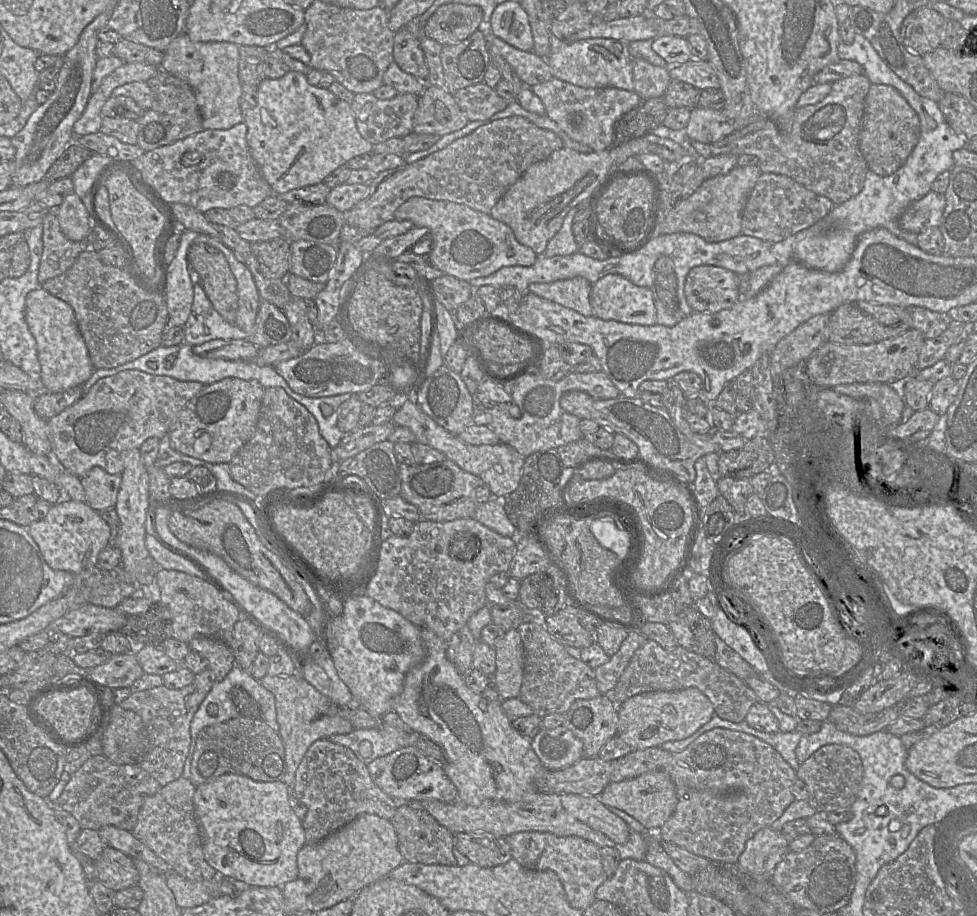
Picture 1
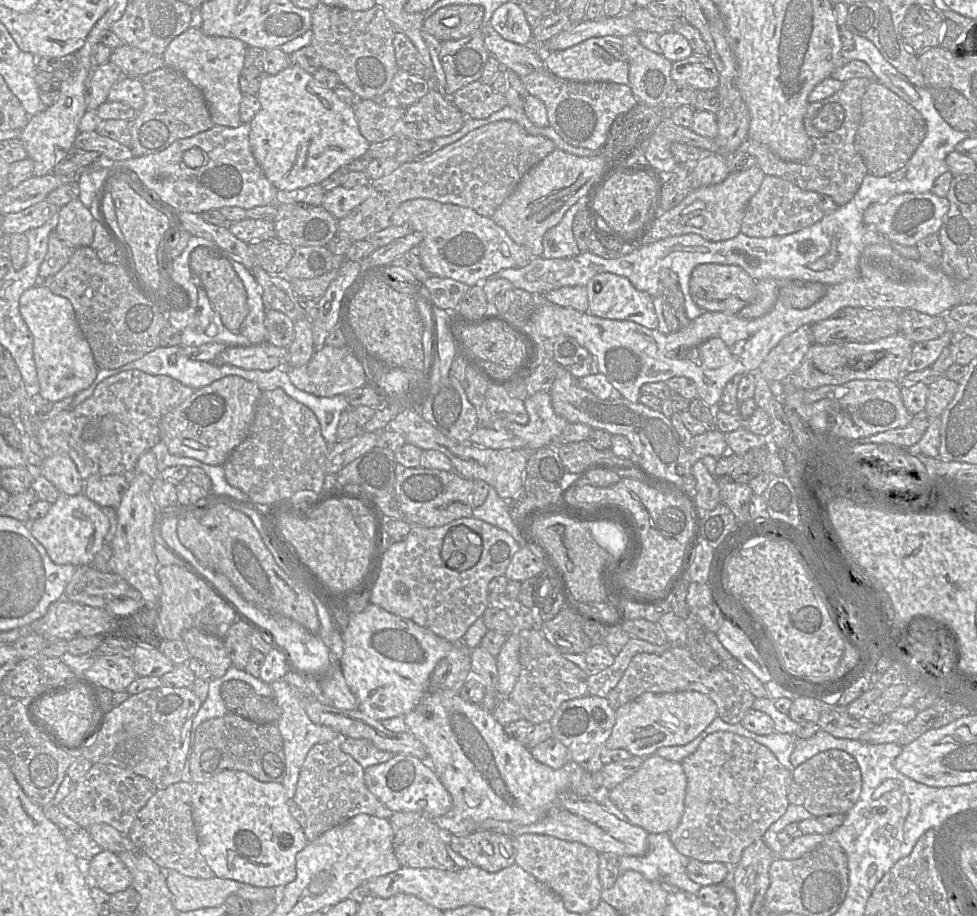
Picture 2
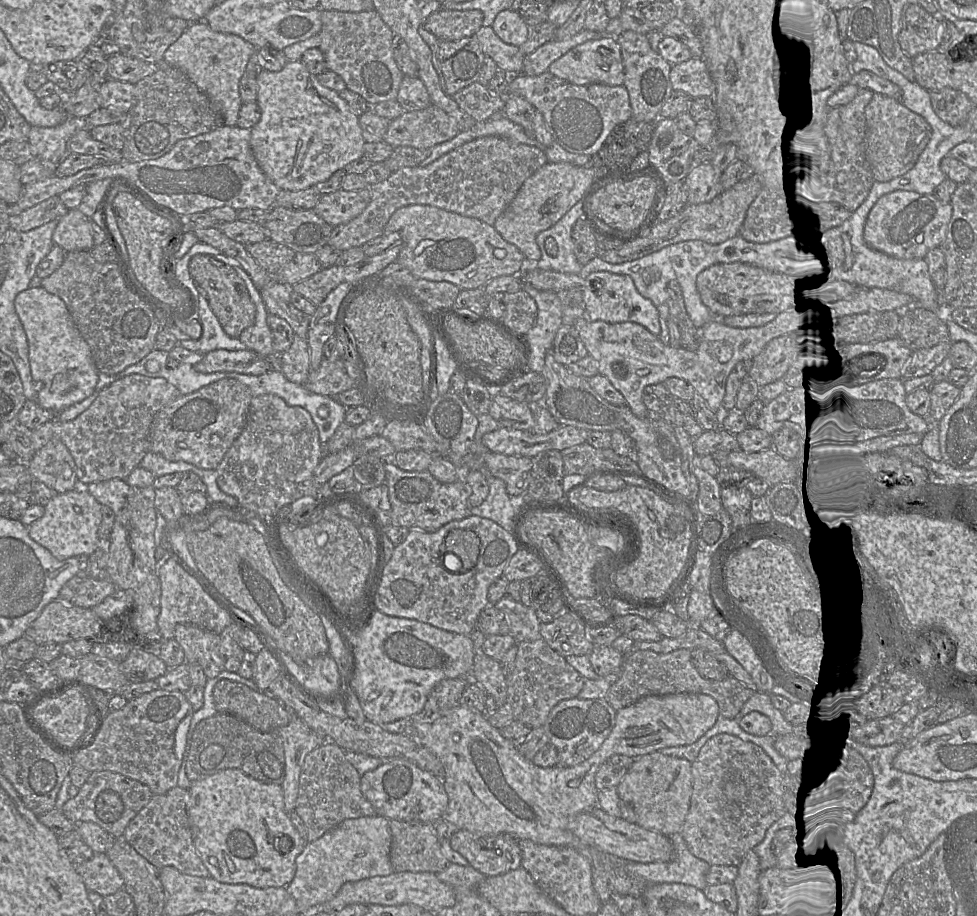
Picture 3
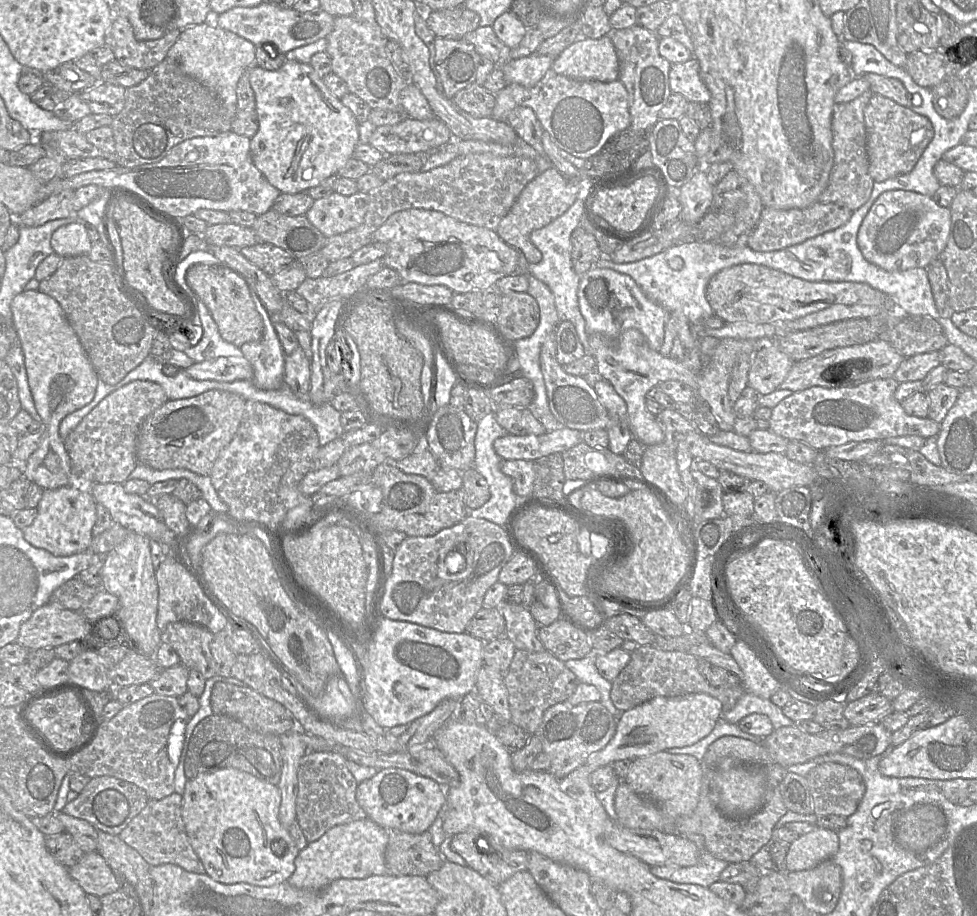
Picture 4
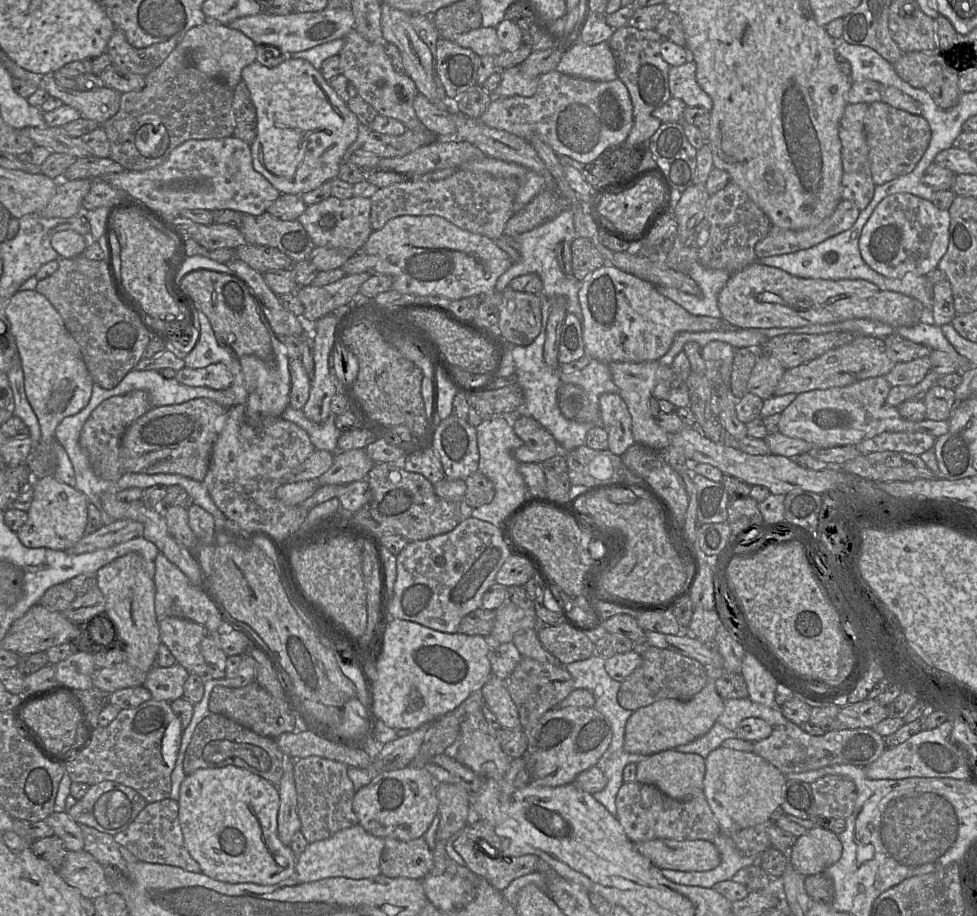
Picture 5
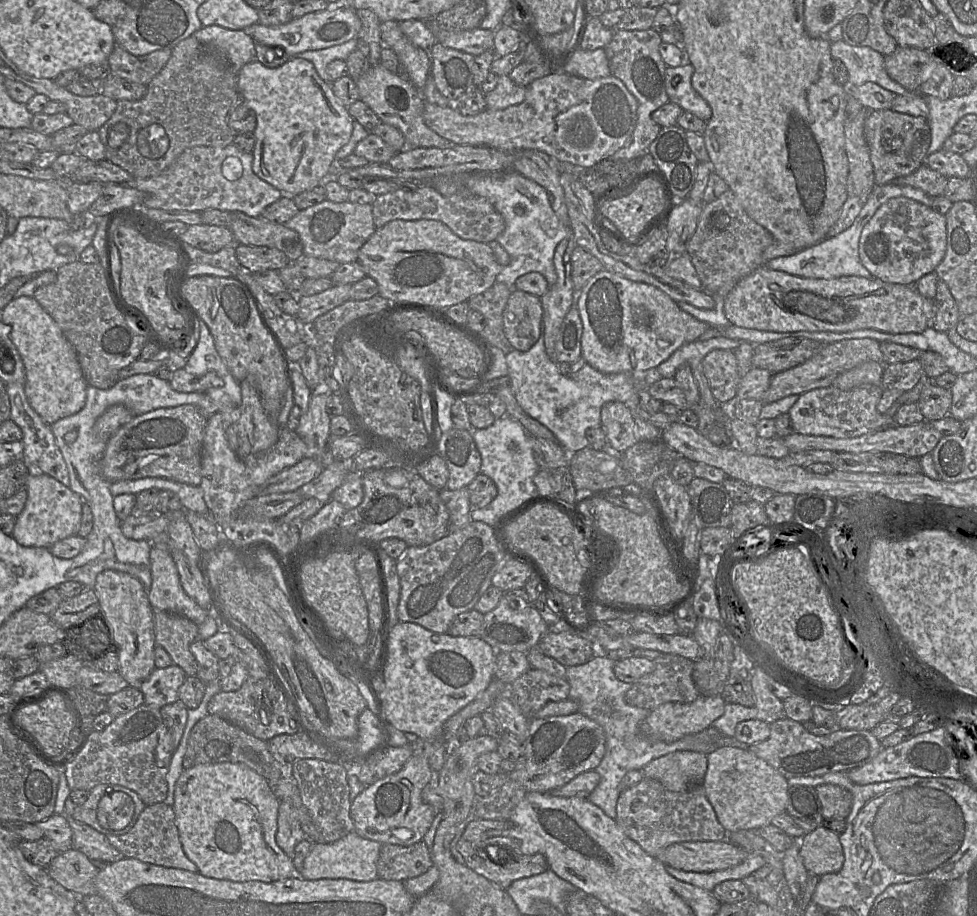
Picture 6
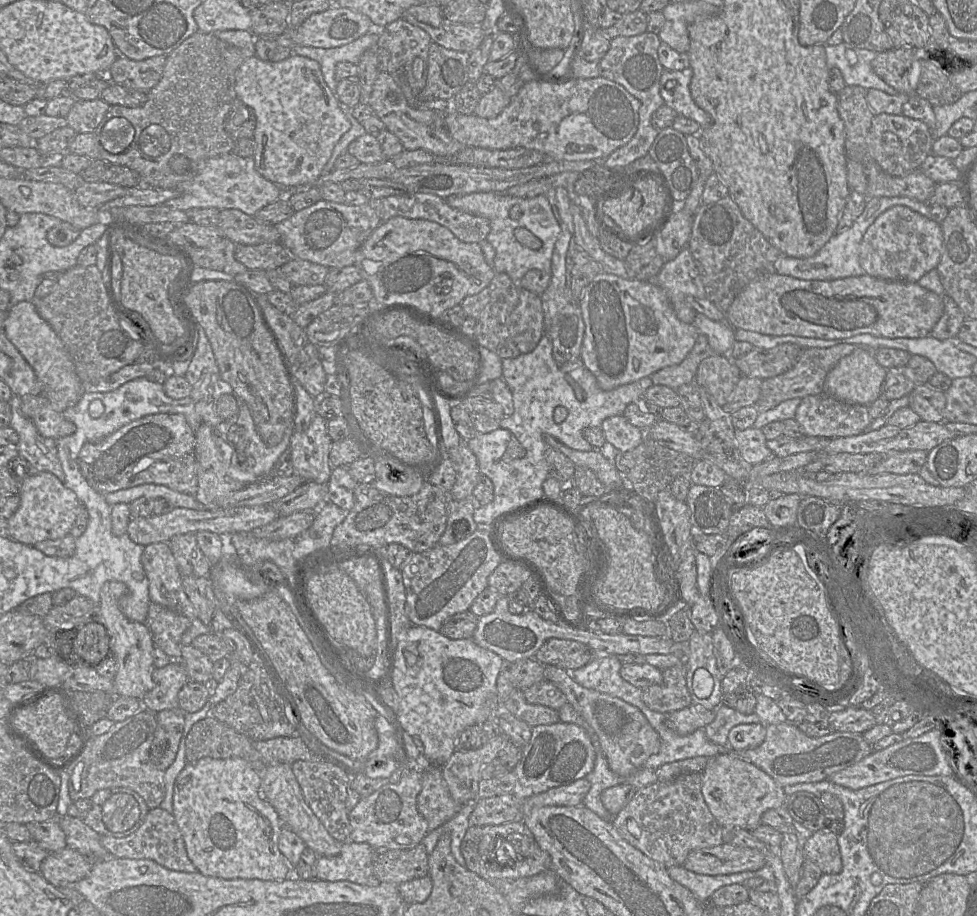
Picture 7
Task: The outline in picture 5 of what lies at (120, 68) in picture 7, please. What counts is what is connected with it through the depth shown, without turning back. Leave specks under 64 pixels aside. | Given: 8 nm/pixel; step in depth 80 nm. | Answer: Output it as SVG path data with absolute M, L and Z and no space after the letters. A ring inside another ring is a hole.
M115 29L108 41L107 53L112 65L119 70L146 77L163 63L177 43L175 39L170 39L146 48L135 48L128 43L121 30Z

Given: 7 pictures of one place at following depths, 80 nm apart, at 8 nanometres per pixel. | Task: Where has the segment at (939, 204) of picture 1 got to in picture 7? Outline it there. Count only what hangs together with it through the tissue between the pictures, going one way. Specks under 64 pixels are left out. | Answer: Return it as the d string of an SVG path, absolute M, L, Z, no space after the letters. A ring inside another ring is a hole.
M897 205L879 215L865 232L860 244L859 263L865 273L874 278L918 282L926 273L937 268L943 254L943 243L941 224L906 206Z

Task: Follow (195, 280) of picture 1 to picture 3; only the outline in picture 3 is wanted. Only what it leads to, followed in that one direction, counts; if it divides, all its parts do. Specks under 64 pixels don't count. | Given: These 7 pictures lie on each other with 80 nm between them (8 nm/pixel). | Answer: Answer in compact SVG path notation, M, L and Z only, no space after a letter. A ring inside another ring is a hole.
M195 283L198 292L199 322L202 326L202 335L199 339L183 340L183 348L206 355L207 353L224 349L228 351L245 350L245 345L239 338L229 337L221 327L217 317L212 312L204 290Z

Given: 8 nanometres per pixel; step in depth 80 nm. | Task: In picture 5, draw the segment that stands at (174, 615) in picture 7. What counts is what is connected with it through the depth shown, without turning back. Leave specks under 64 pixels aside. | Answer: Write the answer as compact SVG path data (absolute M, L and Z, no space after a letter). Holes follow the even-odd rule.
M169 616L158 622L160 641L172 652L189 674L208 677L208 666L200 644L209 634L202 625L181 617Z

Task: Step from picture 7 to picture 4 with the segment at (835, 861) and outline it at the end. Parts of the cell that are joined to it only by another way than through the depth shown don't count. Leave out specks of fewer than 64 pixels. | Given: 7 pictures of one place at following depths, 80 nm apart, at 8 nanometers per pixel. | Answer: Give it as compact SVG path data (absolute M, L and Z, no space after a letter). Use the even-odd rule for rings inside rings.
M816 827L789 844L786 855L787 871L809 870L833 858L839 849L838 833Z

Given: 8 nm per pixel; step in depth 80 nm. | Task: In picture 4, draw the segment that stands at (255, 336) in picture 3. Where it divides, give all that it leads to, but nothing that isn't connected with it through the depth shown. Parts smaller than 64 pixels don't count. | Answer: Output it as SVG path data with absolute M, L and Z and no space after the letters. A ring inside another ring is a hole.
M251 288L250 295L263 321L263 337L259 341L243 344L240 349L253 367L254 385L261 390L277 390L284 385L286 355L266 308Z

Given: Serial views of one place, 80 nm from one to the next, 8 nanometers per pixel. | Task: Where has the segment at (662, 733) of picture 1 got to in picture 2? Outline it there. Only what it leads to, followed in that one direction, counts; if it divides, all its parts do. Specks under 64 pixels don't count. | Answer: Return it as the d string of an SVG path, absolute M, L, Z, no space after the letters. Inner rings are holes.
M698 691L645 692L616 710L615 724L604 743L606 749L626 749L633 756L648 757L664 746L694 740L718 716L715 702Z

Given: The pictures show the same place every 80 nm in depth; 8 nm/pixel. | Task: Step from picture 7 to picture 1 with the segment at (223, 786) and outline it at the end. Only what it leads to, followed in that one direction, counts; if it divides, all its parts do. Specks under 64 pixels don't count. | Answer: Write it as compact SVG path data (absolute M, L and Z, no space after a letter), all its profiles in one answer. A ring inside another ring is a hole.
M235 773L223 774L197 786L193 803L204 857L209 865L224 878L233 878L251 886L279 886L297 879L297 854L306 842L302 820L290 806L290 794L288 785L283 781L256 781Z

